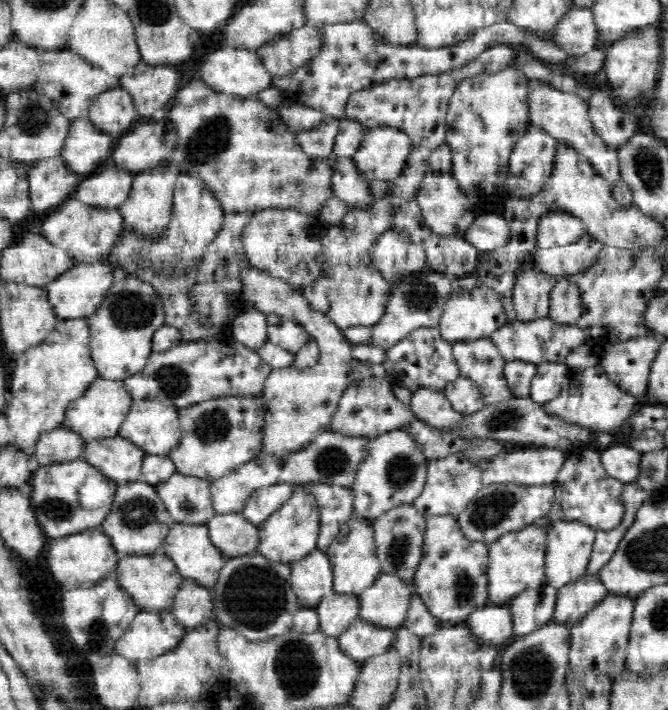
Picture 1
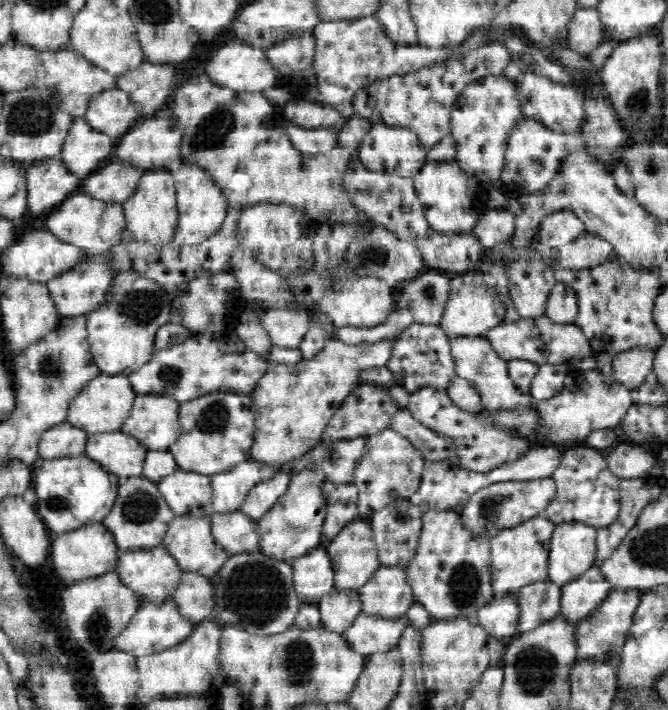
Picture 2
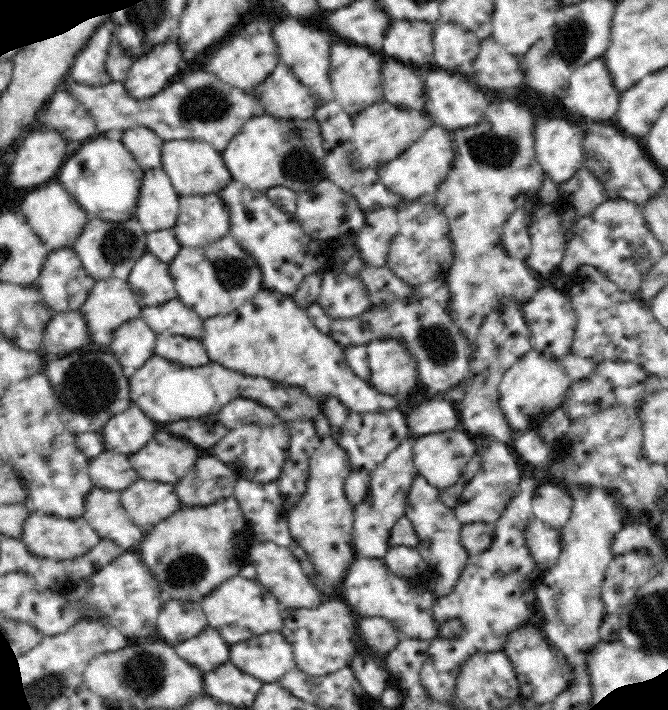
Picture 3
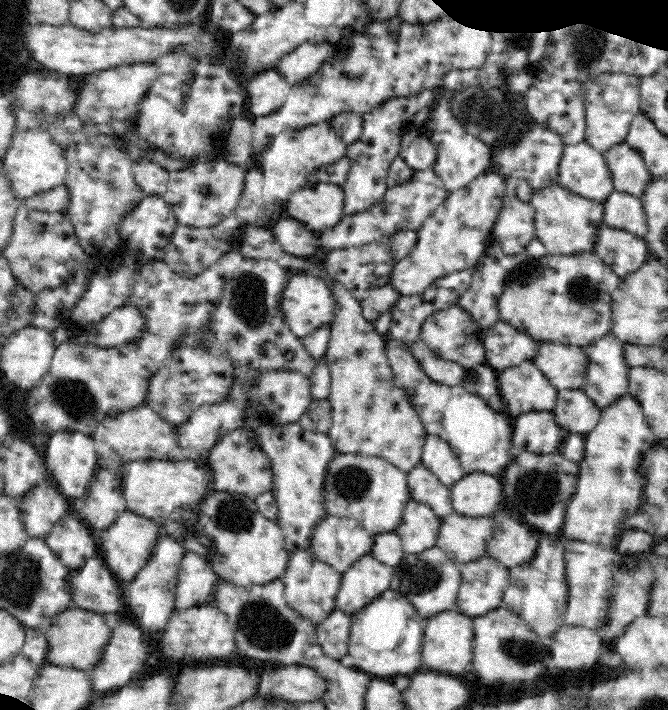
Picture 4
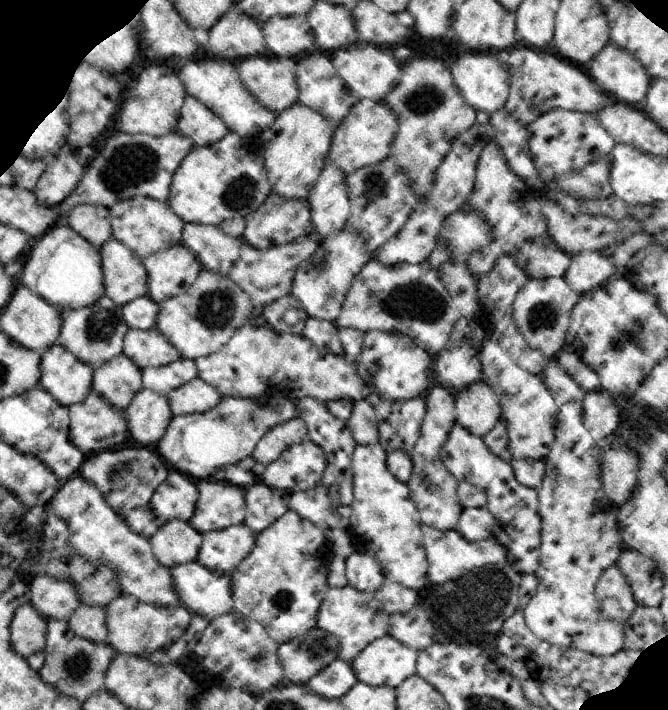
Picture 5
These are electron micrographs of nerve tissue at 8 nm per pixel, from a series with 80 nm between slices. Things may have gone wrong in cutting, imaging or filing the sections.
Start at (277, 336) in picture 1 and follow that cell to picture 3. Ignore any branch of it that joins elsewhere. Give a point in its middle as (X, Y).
(342, 296)

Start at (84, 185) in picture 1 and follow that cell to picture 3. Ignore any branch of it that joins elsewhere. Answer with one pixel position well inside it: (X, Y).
(405, 89)

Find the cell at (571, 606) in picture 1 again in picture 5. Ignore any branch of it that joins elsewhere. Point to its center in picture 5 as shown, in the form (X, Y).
(367, 704)

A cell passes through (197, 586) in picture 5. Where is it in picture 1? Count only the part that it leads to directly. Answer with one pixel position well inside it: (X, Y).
(363, 639)

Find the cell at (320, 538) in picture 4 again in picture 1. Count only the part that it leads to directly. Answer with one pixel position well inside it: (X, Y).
(154, 425)

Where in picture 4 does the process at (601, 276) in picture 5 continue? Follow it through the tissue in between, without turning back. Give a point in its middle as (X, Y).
(152, 177)

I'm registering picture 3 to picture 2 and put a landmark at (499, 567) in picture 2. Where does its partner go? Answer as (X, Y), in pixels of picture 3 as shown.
(214, 596)

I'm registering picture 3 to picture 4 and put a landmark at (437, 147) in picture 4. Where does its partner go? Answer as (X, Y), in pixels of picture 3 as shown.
(394, 579)

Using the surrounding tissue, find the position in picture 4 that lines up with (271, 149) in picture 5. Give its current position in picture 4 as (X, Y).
(180, 506)

